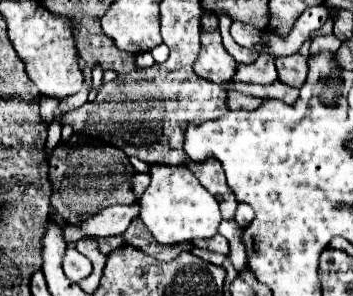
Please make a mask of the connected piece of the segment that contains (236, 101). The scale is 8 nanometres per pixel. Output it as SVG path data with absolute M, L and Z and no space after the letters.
M228 91L226 93L226 105L228 109L246 109L246 111L254 111L256 107L262 105L262 99L246 95L246 93L238 93L238 91Z

